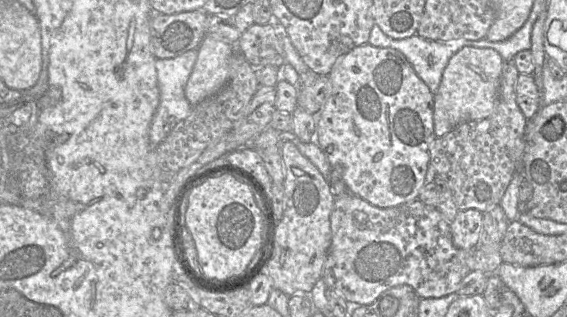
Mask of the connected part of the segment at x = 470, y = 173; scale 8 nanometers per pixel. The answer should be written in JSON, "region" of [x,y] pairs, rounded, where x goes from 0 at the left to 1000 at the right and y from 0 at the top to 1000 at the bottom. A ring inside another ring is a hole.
{"region":[[[887,189],[880,306],[869,360],[852,379],[808,391],[760,464],[758,517],[794,593],[811,666],[840,659],[848,672],[878,650],[905,555],[919,539],[931,379],[910,325],[908,265],[915,227],[905,189]]]}

